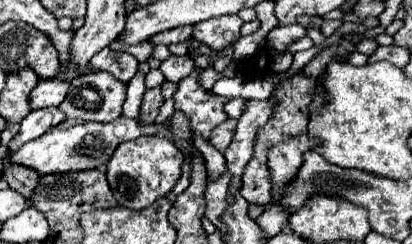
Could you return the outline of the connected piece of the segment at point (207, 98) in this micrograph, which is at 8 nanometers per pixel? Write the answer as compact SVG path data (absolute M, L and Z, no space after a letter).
M195 68L185 80L179 82L179 88L175 92L175 108L183 110L191 120L191 130L201 134L205 140L209 140L209 134L215 126L227 120L227 114L223 112L223 106L227 98L213 94L211 90L203 90L197 84L201 70Z

